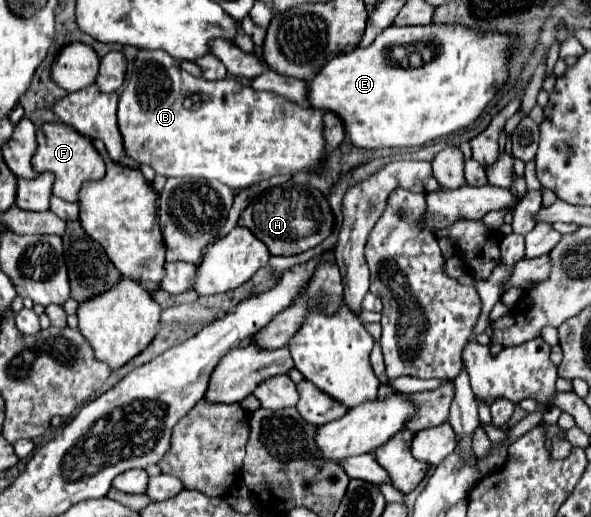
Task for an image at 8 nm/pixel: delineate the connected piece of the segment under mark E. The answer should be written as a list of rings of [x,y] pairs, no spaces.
[[[426,24],[426,26],[388,26],[388,30],[384,30],[382,34],[378,34],[378,38],[374,40],[374,44],[366,46],[366,48],[356,48],[348,54],[340,54],[336,58],[332,58],[310,82],[308,82],[308,102],[310,108],[318,108],[318,110],[328,110],[332,114],[336,114],[342,124],[344,124],[344,132],[346,138],[358,146],[358,148],[388,148],[388,146],[424,146],[440,136],[448,136],[456,130],[462,130],[466,126],[470,126],[470,122],[474,122],[480,112],[488,106],[488,102],[494,98],[496,88],[500,88],[506,80],[506,64],[508,64],[508,56],[510,56],[510,48],[512,48],[512,40],[504,34],[498,32],[478,32],[478,30],[470,30],[466,26],[438,26],[438,24]]]

